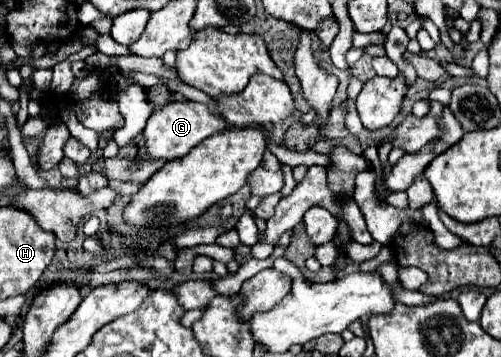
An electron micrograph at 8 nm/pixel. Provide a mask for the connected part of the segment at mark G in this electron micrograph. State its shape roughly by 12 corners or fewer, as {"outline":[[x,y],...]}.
{"outline":[[170,102],[144,128],[150,158],[176,160],[226,124],[204,104]]}

